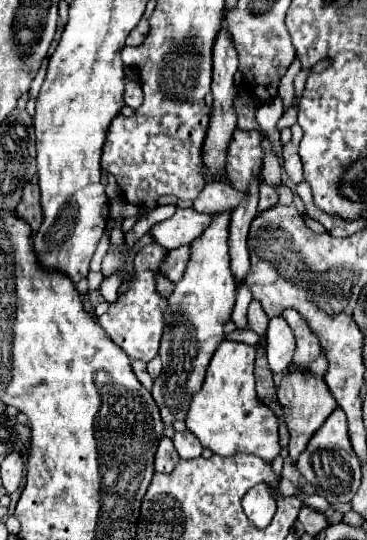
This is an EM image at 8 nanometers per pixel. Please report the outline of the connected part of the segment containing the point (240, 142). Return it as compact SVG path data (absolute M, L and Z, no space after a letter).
M235 130L229 156L227 156L227 178L229 184L245 192L249 186L249 180L261 172L263 166L263 152L261 152L261 134L251 130Z

